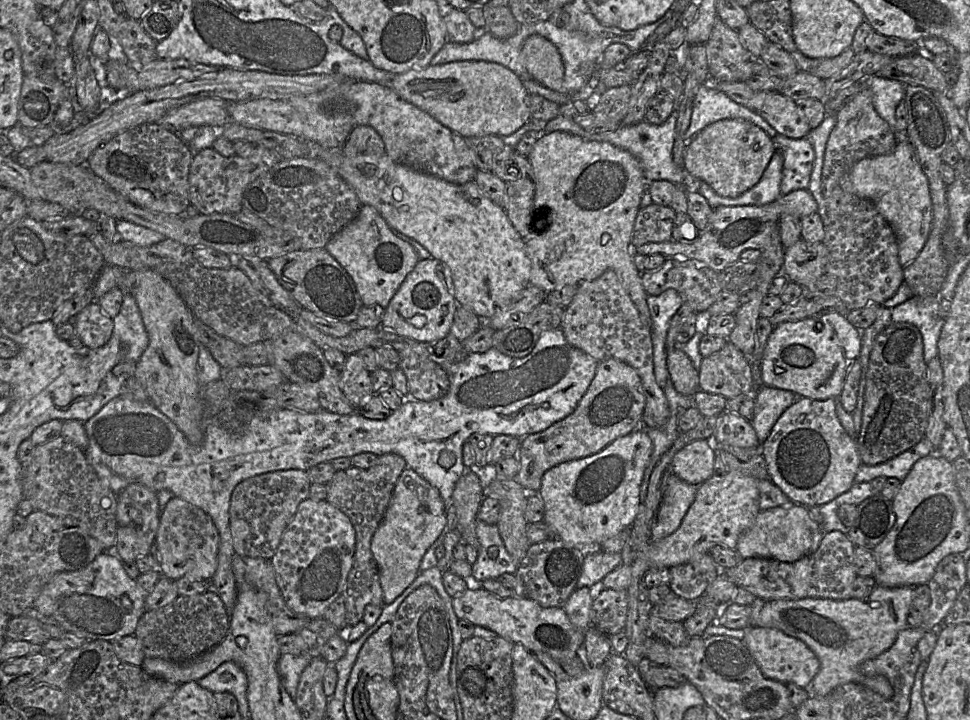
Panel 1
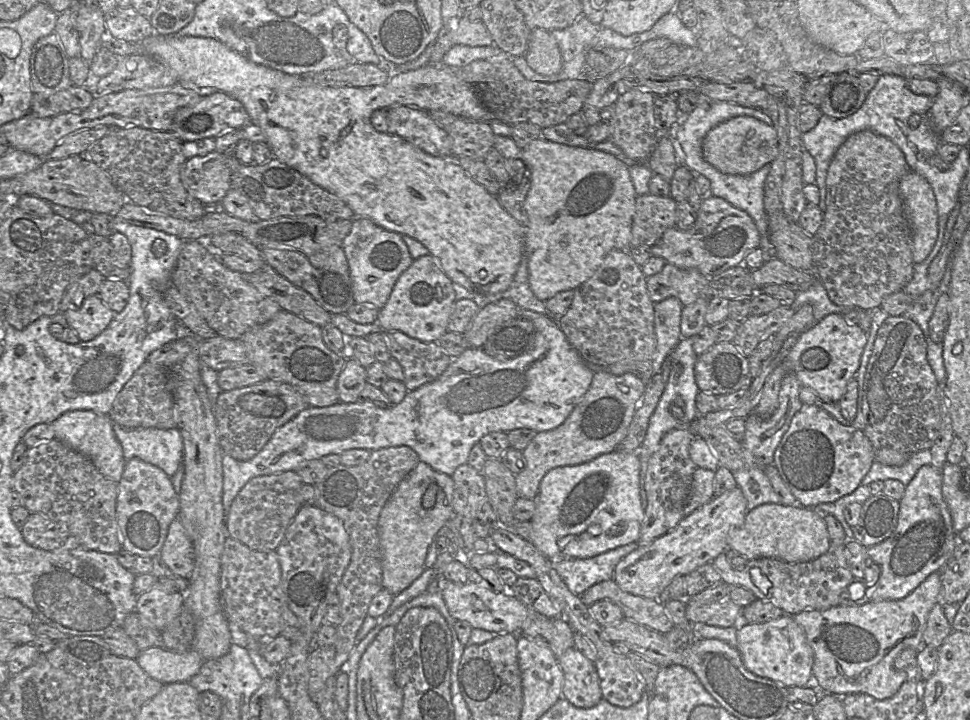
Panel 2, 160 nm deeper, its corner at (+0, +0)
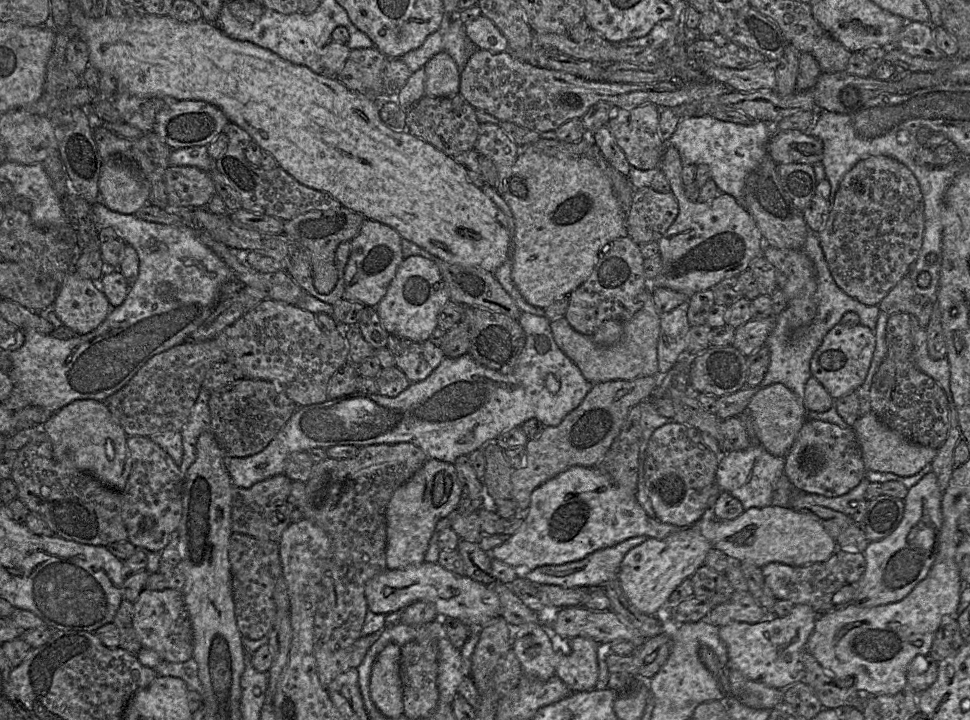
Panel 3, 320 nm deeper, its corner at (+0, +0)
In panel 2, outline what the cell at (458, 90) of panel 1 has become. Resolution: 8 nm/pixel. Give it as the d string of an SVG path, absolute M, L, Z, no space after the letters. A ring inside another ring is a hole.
M154 33L142 42L144 55L163 61L175 70L178 83L201 91L221 91L240 101L251 123L261 128L275 158L336 195L351 208L355 217L369 218L387 231L406 234L422 243L429 254L440 260L443 271L453 283L481 296L500 295L510 287L524 255L525 228L502 207L497 196L490 194L459 166L456 158L427 154L398 135L376 131L370 122L376 110L409 106L490 123L495 119L494 115L481 103L473 87L461 79L460 68L426 64L398 73L383 85L335 88L312 84L299 75L258 65L214 38Z

